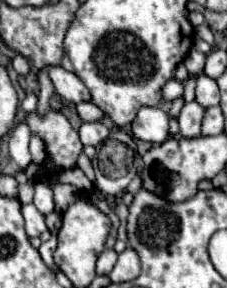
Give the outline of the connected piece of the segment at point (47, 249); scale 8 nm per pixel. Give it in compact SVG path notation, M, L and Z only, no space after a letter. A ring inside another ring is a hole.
M55 233L51 235L51 239L49 239L47 243L41 243L41 247L39 247L39 253L41 253L43 261L45 261L51 269L57 267L55 261L53 261L53 251L55 251L55 247L57 247L57 235L55 235Z

